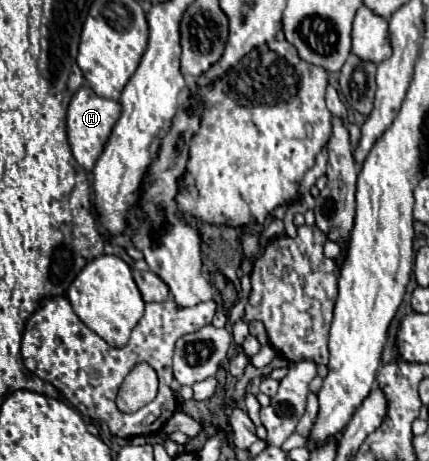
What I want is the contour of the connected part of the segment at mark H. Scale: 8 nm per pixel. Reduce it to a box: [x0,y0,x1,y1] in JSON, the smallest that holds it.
[67,86,121,172]

